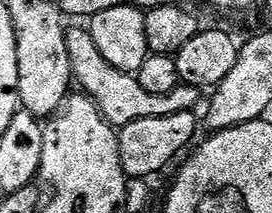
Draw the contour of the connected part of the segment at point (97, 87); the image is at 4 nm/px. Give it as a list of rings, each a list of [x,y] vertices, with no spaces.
[[[69,26],[64,36],[66,37],[66,53],[70,53],[75,86],[87,95],[90,101],[94,101],[94,105],[110,126],[119,129],[130,125],[130,121],[138,121],[142,117],[170,117],[170,113],[186,113],[199,108],[201,88],[181,85],[169,95],[150,93],[142,89],[135,75],[127,75],[122,73],[122,69],[114,69],[114,65],[110,65],[110,61],[102,57],[98,45],[94,45],[94,37],[83,26]]]

